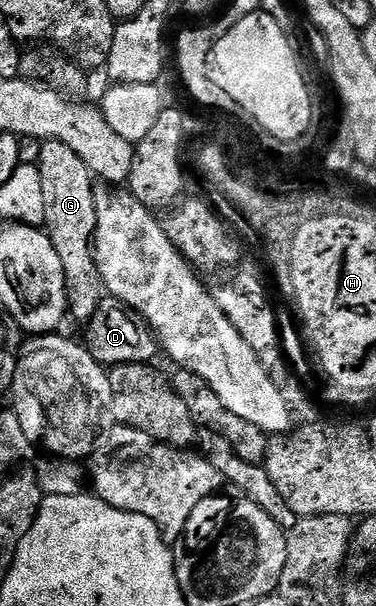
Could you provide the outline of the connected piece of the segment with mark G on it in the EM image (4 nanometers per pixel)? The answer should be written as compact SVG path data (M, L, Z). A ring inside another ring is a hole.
M45 140L42 144L41 179L43 194L47 200L45 221L47 233L53 242L55 252L59 252L59 260L63 260L65 286L69 289L69 308L72 317L87 320L95 316L101 299L106 297L105 282L97 267L95 239L97 236L97 190L95 175L87 168L87 164L73 152L67 144Z

